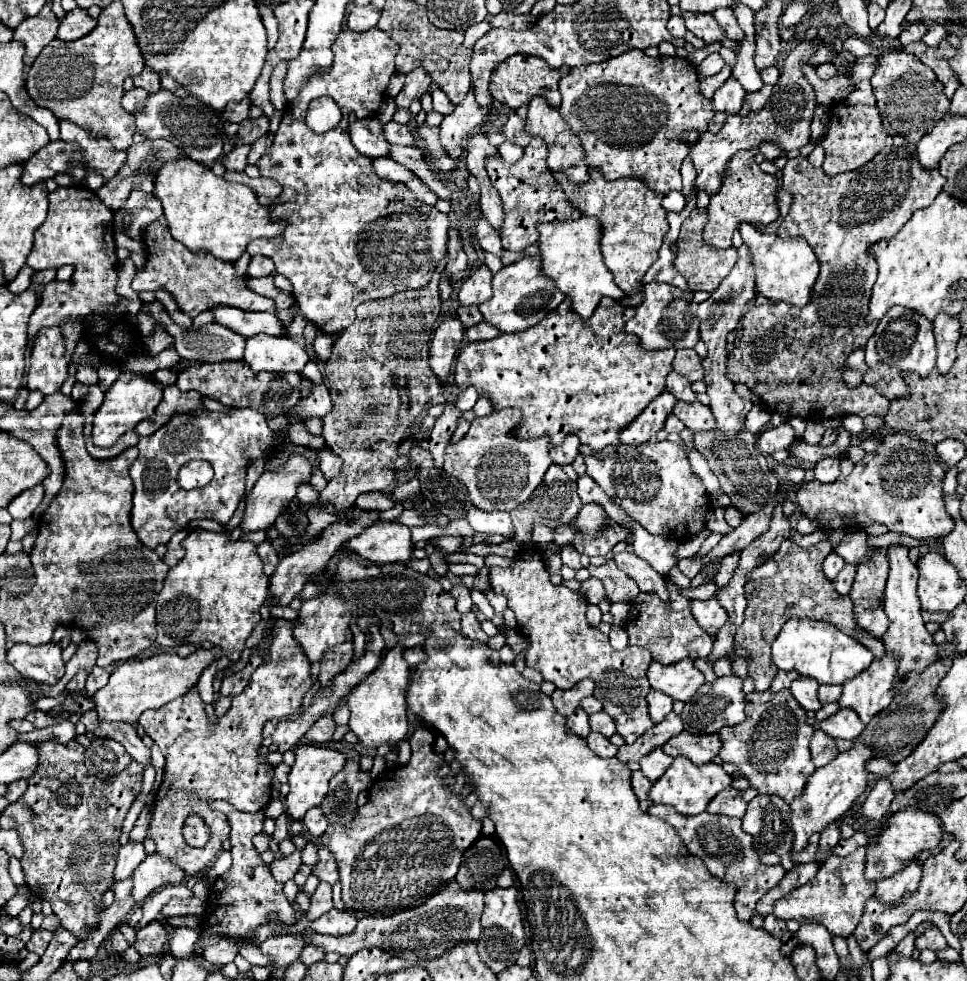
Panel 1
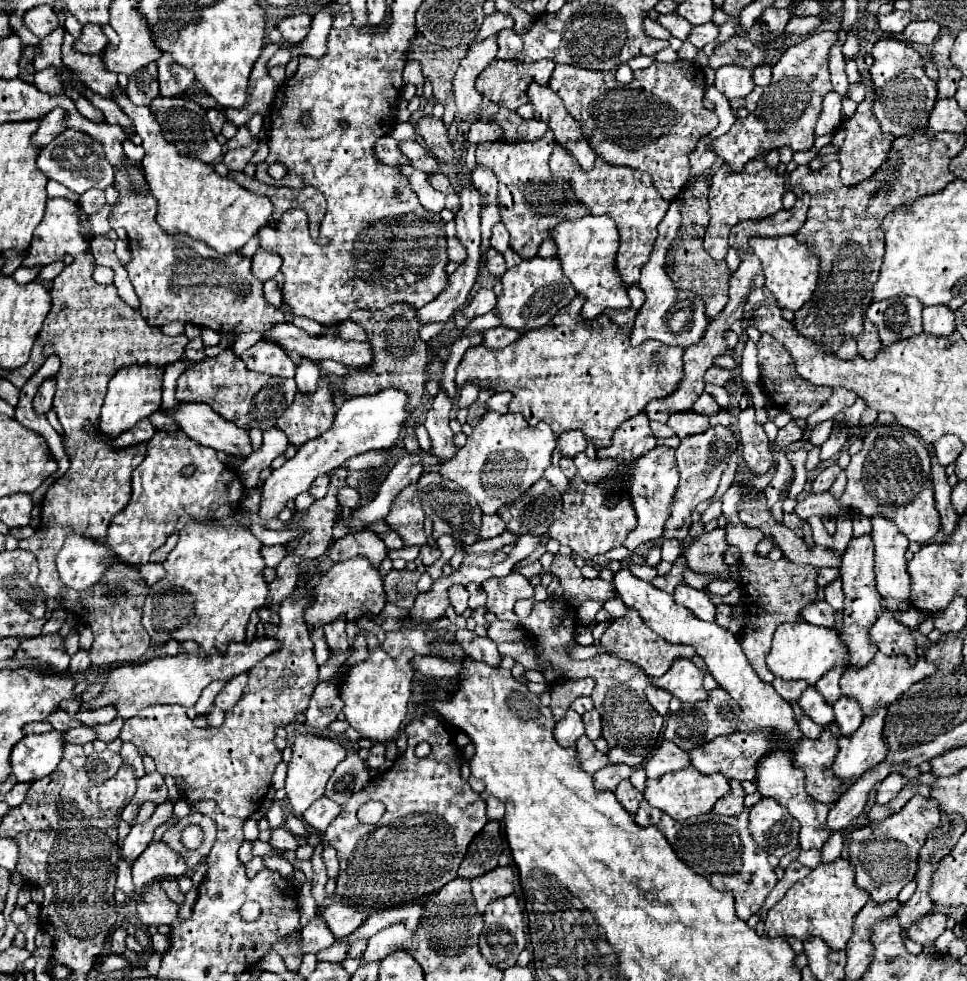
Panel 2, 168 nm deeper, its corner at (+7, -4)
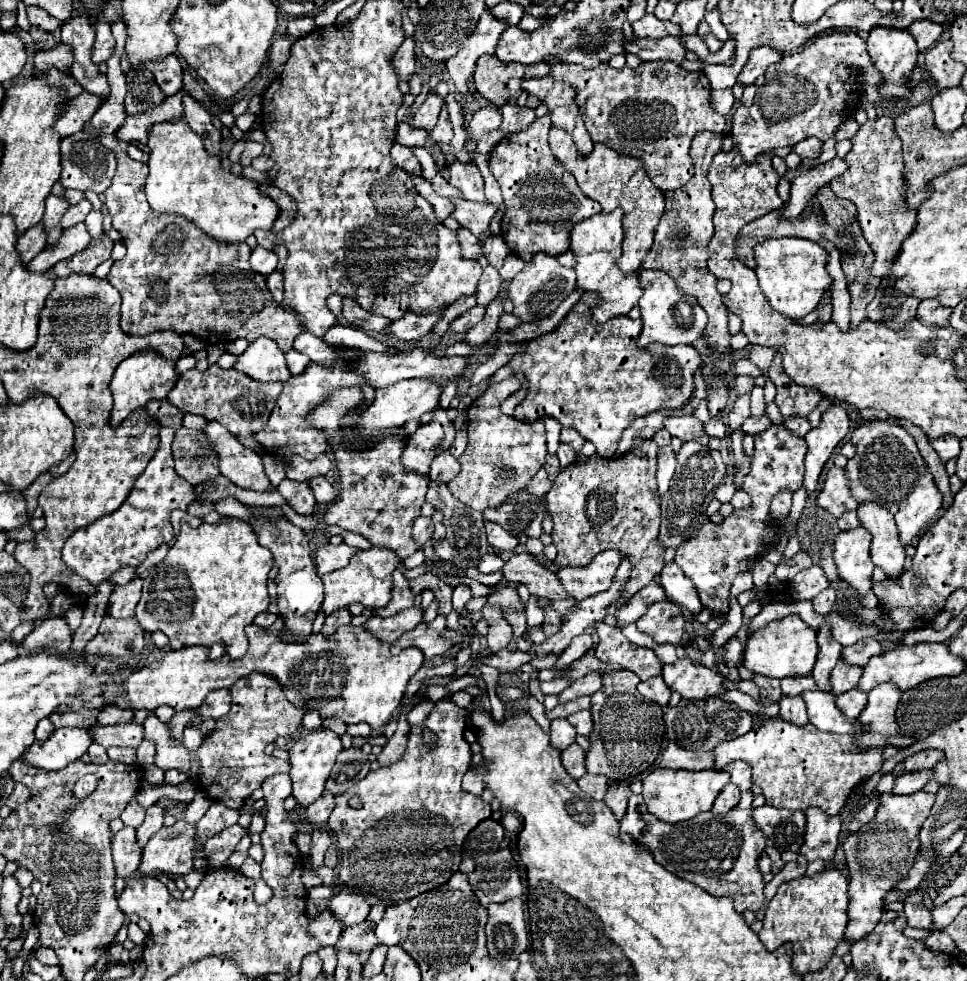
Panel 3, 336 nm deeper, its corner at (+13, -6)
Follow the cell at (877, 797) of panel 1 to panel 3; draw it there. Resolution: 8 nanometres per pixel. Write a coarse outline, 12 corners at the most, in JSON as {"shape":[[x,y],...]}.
{"shape":[[934,769],[916,771],[896,779],[892,793],[910,795],[934,777]]}

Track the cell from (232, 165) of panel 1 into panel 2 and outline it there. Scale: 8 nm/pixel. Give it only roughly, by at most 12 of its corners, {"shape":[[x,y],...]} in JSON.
{"shape":[[256,143],[224,153],[230,171],[242,171],[256,151]]}

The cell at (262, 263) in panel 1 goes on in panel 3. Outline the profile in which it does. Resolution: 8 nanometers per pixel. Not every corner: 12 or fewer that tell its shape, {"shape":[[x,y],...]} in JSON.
{"shape":[[256,247],[250,257],[254,271],[268,277],[276,271],[274,251]]}

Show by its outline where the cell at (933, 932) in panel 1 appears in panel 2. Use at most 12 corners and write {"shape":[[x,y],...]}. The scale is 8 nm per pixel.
{"shape":[[928,913],[908,929],[920,945],[932,945],[946,929],[942,913]]}

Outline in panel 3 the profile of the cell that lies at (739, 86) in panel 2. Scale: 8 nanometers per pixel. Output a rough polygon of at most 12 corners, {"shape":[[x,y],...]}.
{"shape":[[756,47],[738,75],[738,83],[752,85],[784,53]]}

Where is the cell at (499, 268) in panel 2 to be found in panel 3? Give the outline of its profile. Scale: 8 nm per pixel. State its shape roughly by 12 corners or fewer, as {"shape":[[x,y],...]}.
{"shape":[[488,265],[480,277],[476,303],[488,307],[500,293],[500,273]]}

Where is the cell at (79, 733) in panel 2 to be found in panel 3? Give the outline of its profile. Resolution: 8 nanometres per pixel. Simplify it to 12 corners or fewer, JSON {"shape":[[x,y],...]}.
{"shape":[[140,723],[96,727],[102,747],[138,747],[144,737]]}

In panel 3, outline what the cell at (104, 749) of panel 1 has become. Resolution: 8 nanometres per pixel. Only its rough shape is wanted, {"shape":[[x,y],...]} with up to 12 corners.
{"shape":[[92,743],[88,755],[92,763],[106,763],[106,749],[98,743]]}

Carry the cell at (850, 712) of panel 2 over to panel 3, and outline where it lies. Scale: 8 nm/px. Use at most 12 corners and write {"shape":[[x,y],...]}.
{"shape":[[860,689],[838,695],[836,703],[844,715],[856,719],[868,703]]}

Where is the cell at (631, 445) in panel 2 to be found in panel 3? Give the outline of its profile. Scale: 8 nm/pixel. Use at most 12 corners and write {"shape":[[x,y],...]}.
{"shape":[[654,441],[564,467],[560,567],[616,549],[628,603],[664,567]]}

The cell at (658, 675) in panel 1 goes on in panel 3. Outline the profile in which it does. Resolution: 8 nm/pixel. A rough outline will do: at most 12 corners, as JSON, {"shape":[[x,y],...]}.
{"shape":[[690,657],[664,665],[662,677],[686,699],[726,691],[724,675]]}

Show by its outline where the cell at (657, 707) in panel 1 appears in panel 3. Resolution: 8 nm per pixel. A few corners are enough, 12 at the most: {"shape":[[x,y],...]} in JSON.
{"shape":[[662,675],[638,683],[638,693],[666,707],[670,687]]}

